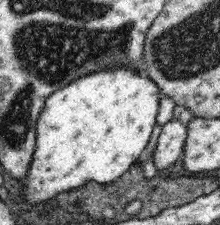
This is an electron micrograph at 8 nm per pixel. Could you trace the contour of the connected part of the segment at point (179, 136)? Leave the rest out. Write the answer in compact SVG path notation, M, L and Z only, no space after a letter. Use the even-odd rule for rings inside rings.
M173 117L163 124L154 155L158 170L171 166L184 153L187 124Z

